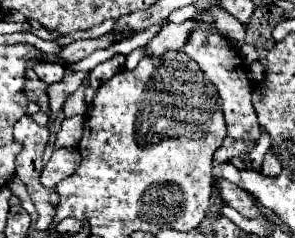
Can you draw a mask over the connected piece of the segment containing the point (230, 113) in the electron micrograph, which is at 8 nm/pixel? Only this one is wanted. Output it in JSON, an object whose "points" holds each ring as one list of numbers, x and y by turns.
{"points":[[195,30,195,34,191,34,191,38,187,40,187,46,183,48,185,54,189,54,203,70,205,78,211,80,221,96,221,108,225,114,225,122,227,122,227,136,223,140,223,146,213,154,213,166,231,162,233,158,239,158,247,152,245,140,253,140,255,144,259,142,259,126,257,126,257,118,255,118,255,108,251,102,251,90,253,84,247,78,247,68,245,62,237,56,235,48,229,44,227,38,223,38,221,34,207,34,205,30]]}

